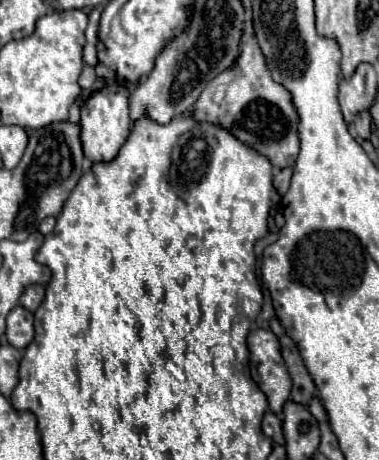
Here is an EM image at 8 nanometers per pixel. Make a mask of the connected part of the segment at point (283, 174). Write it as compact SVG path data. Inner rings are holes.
M281 168L275 172L275 178L273 178L273 184L277 188L279 194L285 194L287 188L289 188L289 182L291 182L291 174L293 174L293 168Z

